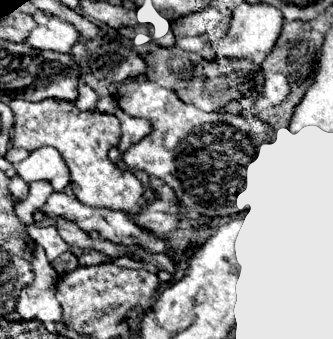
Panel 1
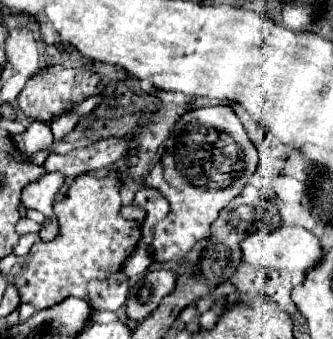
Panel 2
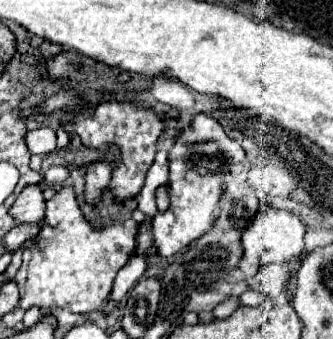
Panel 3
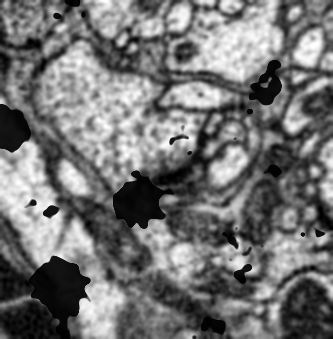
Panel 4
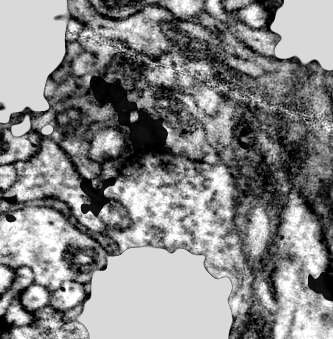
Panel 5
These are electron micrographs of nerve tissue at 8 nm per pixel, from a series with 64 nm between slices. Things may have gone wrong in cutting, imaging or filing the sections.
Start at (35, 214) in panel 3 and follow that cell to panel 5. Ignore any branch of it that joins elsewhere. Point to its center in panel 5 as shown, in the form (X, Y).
(70, 294)

